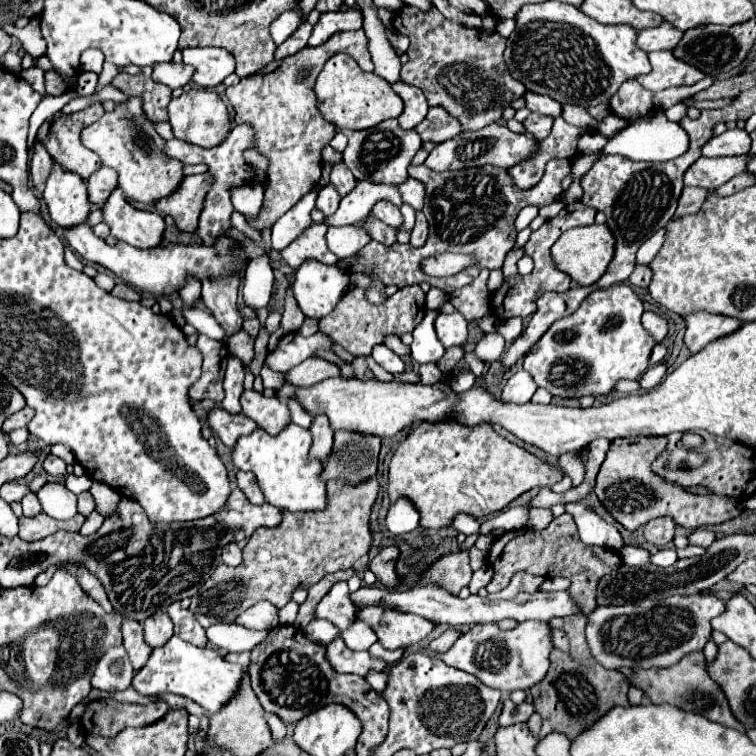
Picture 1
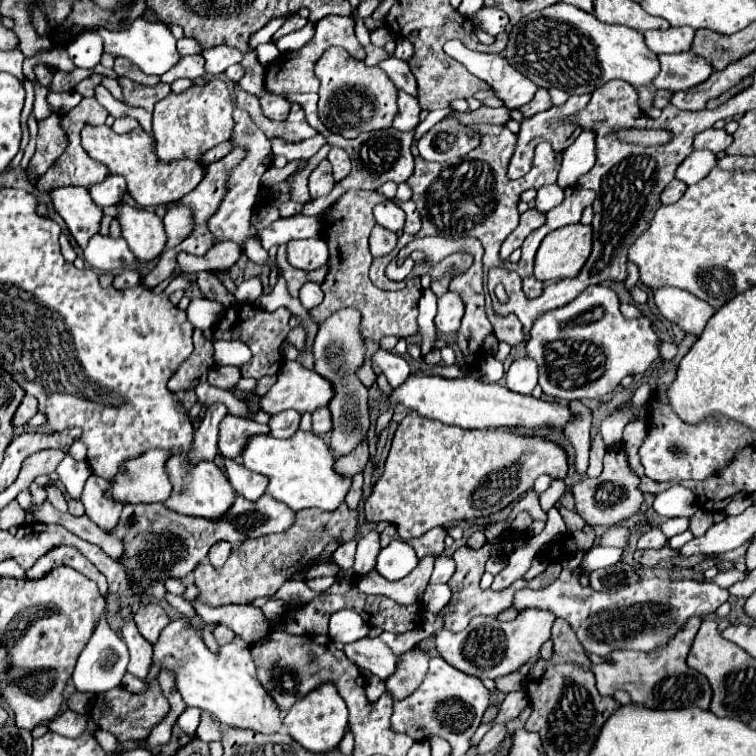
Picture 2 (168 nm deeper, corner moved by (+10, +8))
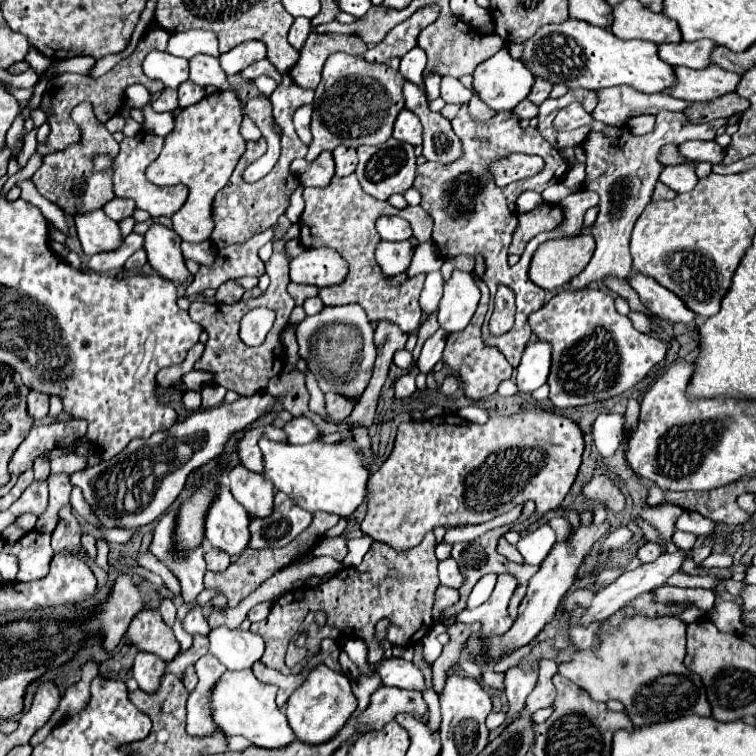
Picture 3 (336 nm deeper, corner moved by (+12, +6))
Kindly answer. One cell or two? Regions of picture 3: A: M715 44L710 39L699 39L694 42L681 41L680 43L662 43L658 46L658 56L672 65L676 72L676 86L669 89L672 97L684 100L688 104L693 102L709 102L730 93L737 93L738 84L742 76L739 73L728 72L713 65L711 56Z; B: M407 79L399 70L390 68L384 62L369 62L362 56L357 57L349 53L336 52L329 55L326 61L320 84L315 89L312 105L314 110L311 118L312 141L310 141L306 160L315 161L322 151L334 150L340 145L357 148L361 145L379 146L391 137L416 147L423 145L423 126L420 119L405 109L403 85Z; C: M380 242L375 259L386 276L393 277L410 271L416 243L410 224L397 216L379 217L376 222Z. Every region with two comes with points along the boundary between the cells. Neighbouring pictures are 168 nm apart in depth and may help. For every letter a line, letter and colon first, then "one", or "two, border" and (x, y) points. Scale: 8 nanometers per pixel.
A: two, border (712, 65), (702, 69), (690, 68), (688, 66), (677, 66), (675, 68)
B: two, border (404, 107), (397, 114), (393, 122), (392, 136)
C: two, border (380, 240), (397, 241), (413, 240)

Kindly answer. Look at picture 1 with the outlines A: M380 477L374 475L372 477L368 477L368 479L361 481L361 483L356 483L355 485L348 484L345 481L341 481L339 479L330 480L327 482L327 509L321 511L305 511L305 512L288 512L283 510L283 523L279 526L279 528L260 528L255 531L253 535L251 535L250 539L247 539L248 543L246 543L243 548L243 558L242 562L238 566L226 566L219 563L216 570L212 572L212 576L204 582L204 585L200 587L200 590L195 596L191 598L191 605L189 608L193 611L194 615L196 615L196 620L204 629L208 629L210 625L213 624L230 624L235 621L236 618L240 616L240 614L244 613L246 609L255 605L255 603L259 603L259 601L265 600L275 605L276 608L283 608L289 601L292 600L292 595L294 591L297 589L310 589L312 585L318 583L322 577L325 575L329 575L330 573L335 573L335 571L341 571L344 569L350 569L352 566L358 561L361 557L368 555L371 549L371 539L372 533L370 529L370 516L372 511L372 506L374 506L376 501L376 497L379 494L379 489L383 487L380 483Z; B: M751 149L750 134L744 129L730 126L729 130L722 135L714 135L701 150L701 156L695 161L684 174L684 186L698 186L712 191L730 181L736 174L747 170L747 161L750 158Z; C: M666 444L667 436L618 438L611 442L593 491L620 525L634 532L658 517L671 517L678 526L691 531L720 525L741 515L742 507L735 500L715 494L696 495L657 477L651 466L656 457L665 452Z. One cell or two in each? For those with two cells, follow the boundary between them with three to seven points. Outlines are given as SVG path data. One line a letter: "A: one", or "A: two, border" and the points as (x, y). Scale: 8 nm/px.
A: one
B: two, border (748, 154), (713, 157), (701, 156)
C: one

